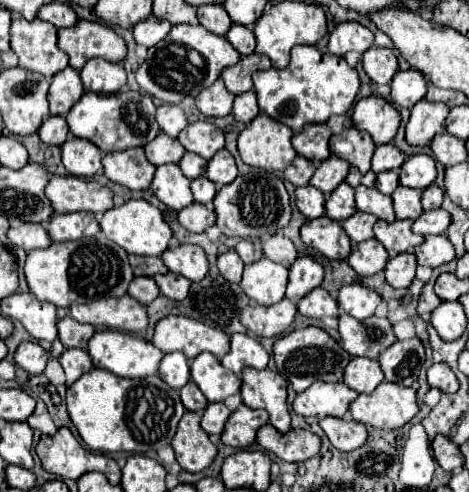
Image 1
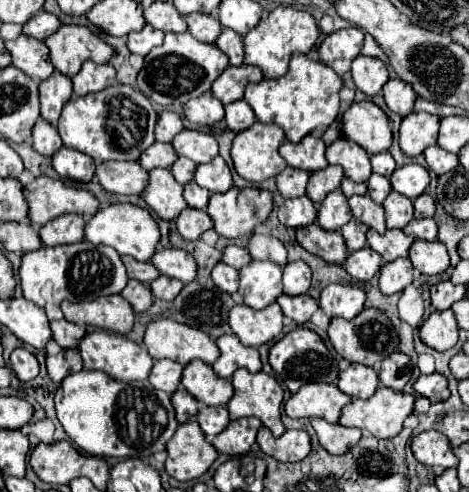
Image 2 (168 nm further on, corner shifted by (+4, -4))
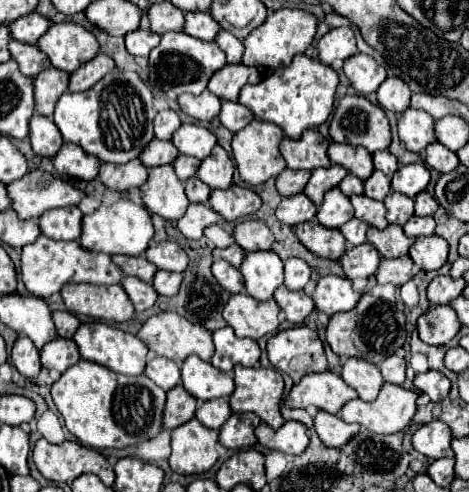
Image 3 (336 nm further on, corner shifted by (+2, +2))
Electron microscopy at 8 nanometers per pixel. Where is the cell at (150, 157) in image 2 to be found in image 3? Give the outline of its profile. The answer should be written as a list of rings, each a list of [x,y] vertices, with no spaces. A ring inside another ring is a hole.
[[[153,139],[143,153],[139,155],[141,163],[147,167],[157,167],[157,165],[165,165],[165,163],[173,163],[177,159],[179,151],[175,149],[175,145],[171,141],[161,141],[161,139]]]

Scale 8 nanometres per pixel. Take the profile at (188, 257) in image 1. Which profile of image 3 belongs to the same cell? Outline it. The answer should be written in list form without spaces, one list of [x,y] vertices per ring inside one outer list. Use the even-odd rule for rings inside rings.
[[[161,241],[161,243],[153,243],[147,251],[145,257],[157,267],[157,269],[165,269],[165,271],[177,271],[183,273],[189,265],[189,257],[187,253],[181,249],[181,245],[173,243],[173,241]]]

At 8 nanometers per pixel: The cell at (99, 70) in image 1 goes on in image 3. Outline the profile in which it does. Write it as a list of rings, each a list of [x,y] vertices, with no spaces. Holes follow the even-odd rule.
[[[99,53],[95,59],[87,61],[77,71],[71,73],[69,91],[85,91],[85,89],[91,89],[95,83],[99,83],[113,69],[115,69],[115,61],[111,57]]]

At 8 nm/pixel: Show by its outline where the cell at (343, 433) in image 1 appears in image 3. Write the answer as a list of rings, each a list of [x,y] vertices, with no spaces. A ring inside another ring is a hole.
[[[317,411],[315,415],[315,431],[323,445],[327,447],[343,447],[353,435],[359,433],[357,423],[345,423],[339,415],[329,415],[325,411]]]

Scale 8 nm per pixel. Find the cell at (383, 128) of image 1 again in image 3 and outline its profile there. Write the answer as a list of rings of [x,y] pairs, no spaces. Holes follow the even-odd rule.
[[[363,95],[339,101],[329,133],[333,141],[365,147],[369,153],[387,149],[391,143],[391,129],[383,109]]]

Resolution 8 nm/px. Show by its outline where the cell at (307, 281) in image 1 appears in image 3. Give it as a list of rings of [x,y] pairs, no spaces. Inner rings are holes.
[[[287,259],[285,261],[285,287],[291,291],[301,291],[311,277],[311,269],[301,259]]]

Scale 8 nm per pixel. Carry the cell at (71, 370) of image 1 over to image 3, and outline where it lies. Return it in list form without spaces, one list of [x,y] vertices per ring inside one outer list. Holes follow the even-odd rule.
[[[57,337],[41,349],[41,363],[47,369],[57,369],[59,373],[63,373],[67,367],[75,365],[79,359],[81,359],[81,355],[79,355],[79,349],[73,339]]]

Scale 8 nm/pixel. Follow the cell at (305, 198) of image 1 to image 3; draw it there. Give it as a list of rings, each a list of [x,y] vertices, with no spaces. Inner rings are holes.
[[[299,193],[299,195],[283,197],[275,215],[281,223],[295,227],[297,223],[305,223],[305,221],[315,219],[315,213],[317,213],[317,207],[309,201],[309,197],[305,193]]]

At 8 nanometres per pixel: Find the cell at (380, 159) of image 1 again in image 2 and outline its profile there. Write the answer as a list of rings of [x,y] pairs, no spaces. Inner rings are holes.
[[[387,151],[371,155],[371,165],[373,165],[373,171],[379,173],[379,175],[383,175],[383,177],[389,177],[395,171],[395,167],[397,167],[395,161],[393,161],[393,157]]]

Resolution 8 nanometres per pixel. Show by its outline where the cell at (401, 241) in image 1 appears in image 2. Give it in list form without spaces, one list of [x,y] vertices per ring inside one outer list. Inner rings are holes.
[[[375,229],[367,231],[367,245],[375,249],[383,261],[395,261],[399,257],[407,257],[407,251],[415,239],[411,235],[405,235],[401,229],[387,229],[383,235],[379,235]]]

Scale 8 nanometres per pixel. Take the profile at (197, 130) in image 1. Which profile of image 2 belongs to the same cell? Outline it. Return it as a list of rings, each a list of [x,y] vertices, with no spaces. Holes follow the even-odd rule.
[[[183,129],[173,139],[173,147],[177,155],[195,161],[197,165],[211,161],[217,157],[217,141],[213,135],[197,131],[197,129]]]

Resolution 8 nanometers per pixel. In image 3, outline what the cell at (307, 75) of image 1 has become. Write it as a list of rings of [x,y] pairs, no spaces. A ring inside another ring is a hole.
[[[297,55],[289,67],[275,69],[257,85],[245,85],[241,89],[239,103],[249,107],[257,119],[275,123],[285,131],[287,137],[299,139],[305,129],[319,127],[327,121],[333,111],[337,85],[339,77],[329,65],[307,55]]]

